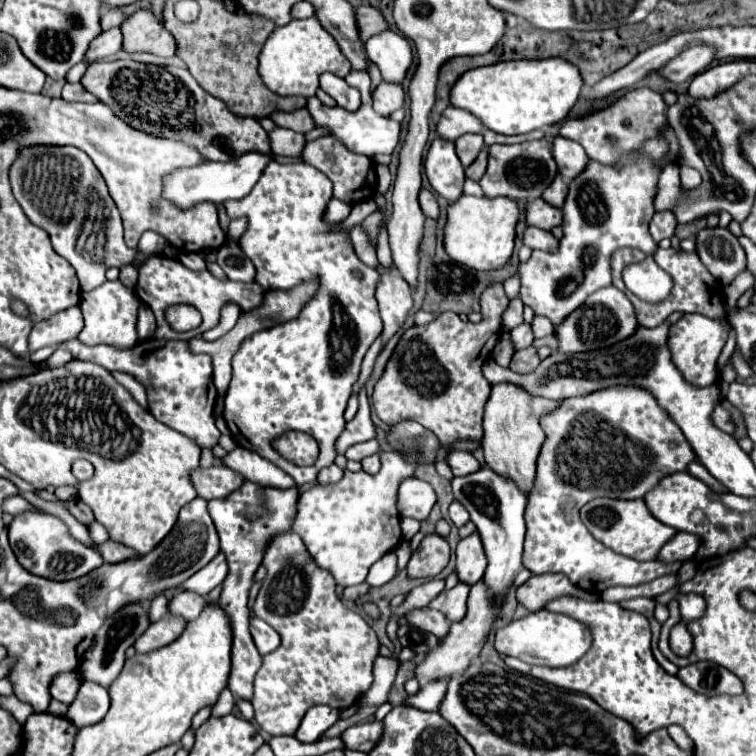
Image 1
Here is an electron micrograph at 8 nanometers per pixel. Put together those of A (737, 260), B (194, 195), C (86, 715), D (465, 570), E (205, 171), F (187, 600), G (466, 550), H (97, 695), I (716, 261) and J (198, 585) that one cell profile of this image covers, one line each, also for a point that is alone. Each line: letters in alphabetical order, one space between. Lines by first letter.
A I
B E
C H
D G
F
J

